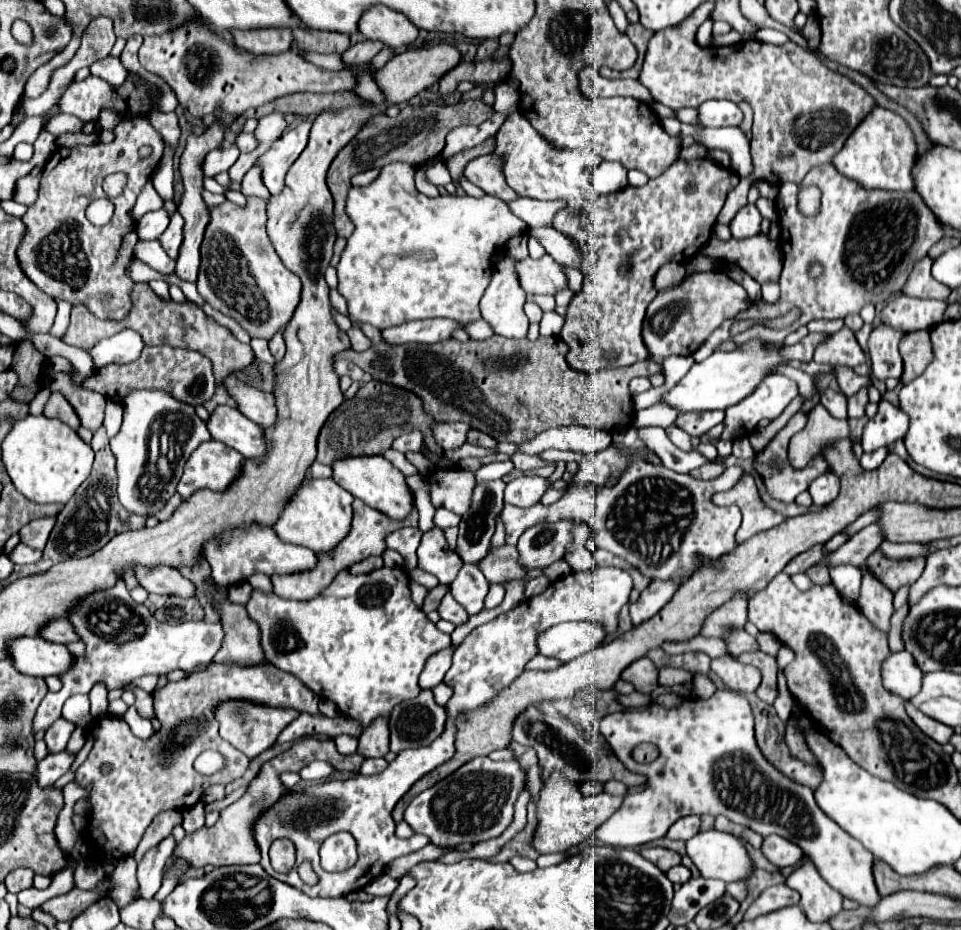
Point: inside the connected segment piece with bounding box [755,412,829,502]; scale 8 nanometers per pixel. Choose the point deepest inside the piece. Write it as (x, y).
(782, 480)

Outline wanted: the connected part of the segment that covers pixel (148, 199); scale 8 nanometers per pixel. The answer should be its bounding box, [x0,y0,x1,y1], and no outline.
[133,180,163,222]

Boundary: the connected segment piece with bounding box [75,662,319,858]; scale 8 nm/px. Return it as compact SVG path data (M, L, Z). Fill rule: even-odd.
M209 664L203 672L195 672L179 682L167 682L163 688L153 690L153 706L157 720L161 722L161 730L155 732L149 740L139 740L131 734L129 726L123 718L107 714L97 720L91 732L97 734L95 746L89 752L87 760L77 768L75 780L91 792L91 826L99 826L107 838L105 846L91 842L91 856L103 858L123 858L129 856L139 840L143 838L151 820L163 810L179 810L189 808L189 794L193 794L193 804L199 802L201 794L209 784L213 784L213 776L203 776L193 768L195 758L205 750L217 750L225 756L225 768L217 772L215 782L229 784L235 778L241 778L249 766L249 758L243 752L237 752L231 744L223 742L217 730L217 722L213 720L211 706L221 700L245 698L259 704L269 706L287 706L297 708L299 712L319 714L317 696L301 684L293 674L273 668L273 664ZM103 764L109 764L113 770L103 774Z

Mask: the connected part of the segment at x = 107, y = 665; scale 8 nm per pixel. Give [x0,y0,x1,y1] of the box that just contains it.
[33,572,223,730]

